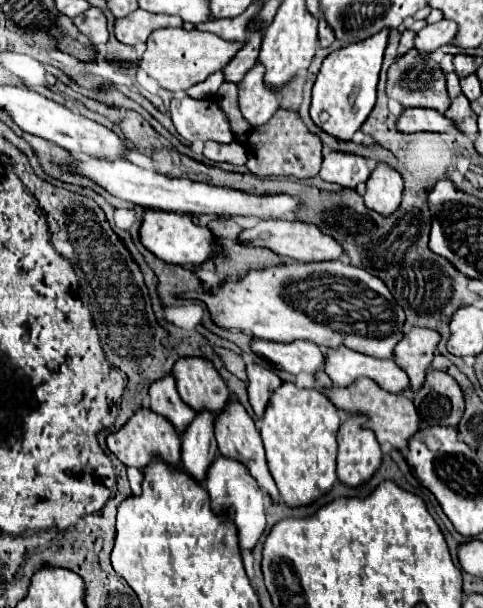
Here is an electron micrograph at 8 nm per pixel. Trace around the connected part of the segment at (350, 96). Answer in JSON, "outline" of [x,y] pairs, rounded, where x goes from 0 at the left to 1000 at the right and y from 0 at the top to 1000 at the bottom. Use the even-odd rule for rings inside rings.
{"outline":[[[787,49],[787,56],[758,63],[754,69],[733,69],[712,79],[692,82],[667,102],[658,128],[646,148],[646,174],[642,191],[671,217],[725,230],[729,220],[749,207],[778,168],[778,138],[791,109],[791,92],[803,72],[807,49]]]}

